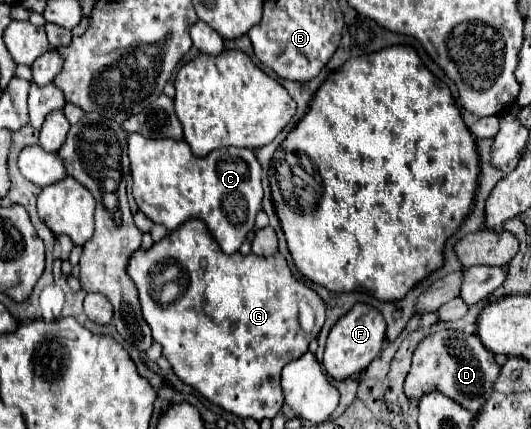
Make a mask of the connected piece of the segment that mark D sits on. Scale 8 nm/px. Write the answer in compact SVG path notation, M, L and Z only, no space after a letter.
M441 329L427 335L413 353L413 363L405 379L405 393L409 399L421 399L427 393L439 391L465 409L479 413L487 401L493 383L499 375L495 355L479 341L477 335L465 335L453 329Z

